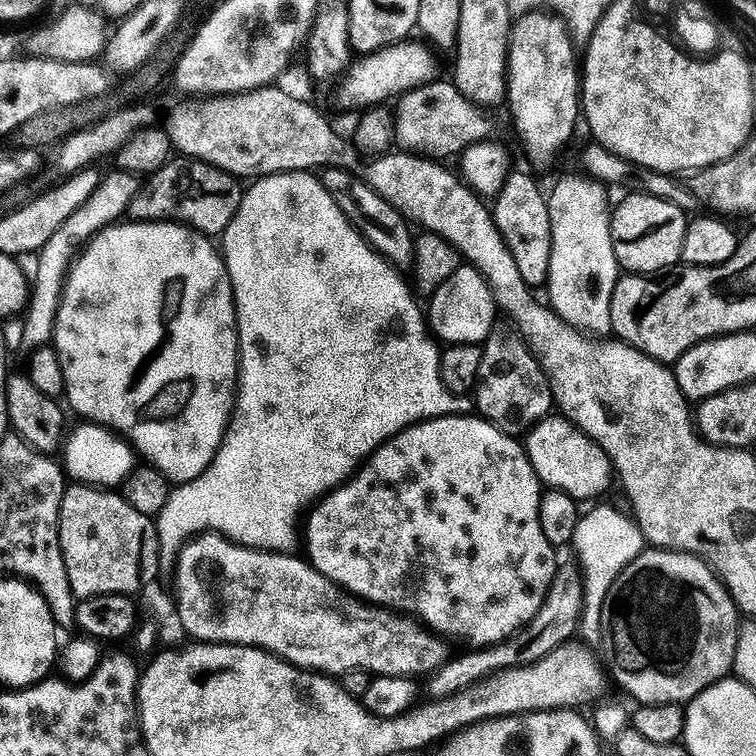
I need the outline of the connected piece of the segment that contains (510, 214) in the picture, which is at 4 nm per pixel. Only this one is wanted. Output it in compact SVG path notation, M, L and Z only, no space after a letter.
M519 170L513 171L502 186L499 196L495 197L494 215L514 262L518 262L518 274L522 274L529 288L543 289L548 282L551 256L550 210L545 189L540 189L534 177Z

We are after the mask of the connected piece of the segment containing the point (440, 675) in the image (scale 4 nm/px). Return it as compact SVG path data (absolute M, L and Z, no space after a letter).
M570 558L561 563L556 570L556 577L552 579L552 589L548 597L536 612L536 616L525 628L520 629L515 636L508 637L503 644L483 650L469 651L469 656L460 656L457 660L449 659L445 664L433 672L427 681L428 688L434 693L435 699L446 700L456 696L466 689L472 688L481 680L495 676L497 672L505 672L511 668L530 666L542 658L546 658L554 650L569 643L580 631L580 619L583 616L584 581L581 569L575 559Z

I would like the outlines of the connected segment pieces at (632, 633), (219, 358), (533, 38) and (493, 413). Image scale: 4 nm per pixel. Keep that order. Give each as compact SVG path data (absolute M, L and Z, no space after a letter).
M649 547L622 571L608 594L606 628L609 633L612 631L616 680L640 706L684 706L710 686L719 684L735 669L741 627L742 613L720 577L706 561L689 552Z
M117 222L103 228L81 252L80 259L72 265L68 283L64 286L64 299L60 301L60 312L56 315L54 337L54 347L60 356L64 371L66 400L70 408L72 403L73 410L84 416L80 418L91 422L95 416L188 416L188 440L196 440L196 448L208 448L208 456L204 456L204 460L196 456L196 464L205 464L207 468L214 462L221 444L226 439L232 409L236 403L240 375L240 333L236 326L236 295L221 249L212 244L215 243L204 233L179 222Z
M543 10L544 12L528 12L525 14L524 17L517 19L515 23L512 25L512 40L508 44L508 96L506 99L506 104L507 106L509 105L512 107L512 116L514 119L516 119L516 128L518 131L520 131L520 136L522 139L525 140L526 143L529 144L530 147L533 148L534 151L536 152L541 152L542 155L544 156L552 156L555 154L555 152L560 152L563 150L564 147L567 146L568 143L571 142L572 140L572 135L575 134L576 132L576 123L581 123L582 120L582 64L581 61L578 59L578 52L576 56L576 47L578 47L577 41L574 39L573 35L571 32L568 30L568 25L565 23L561 17L553 14L551 11L548 10Z
M489 338L484 341L480 382L476 385L474 399L483 419L503 430L508 436L519 437L553 415L554 401L552 387L540 359L532 353L527 340L515 339Z

